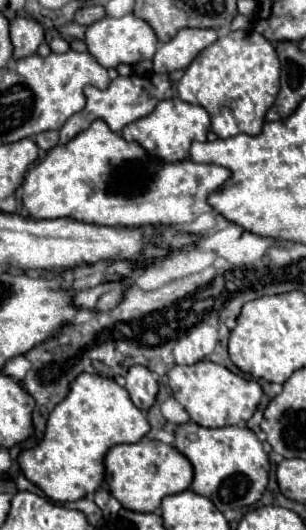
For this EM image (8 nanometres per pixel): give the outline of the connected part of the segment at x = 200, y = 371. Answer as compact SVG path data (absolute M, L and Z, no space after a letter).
M203 359L195 365L173 365L167 373L173 397L185 407L191 421L201 427L227 427L249 421L261 401L261 385L231 373L227 367Z

